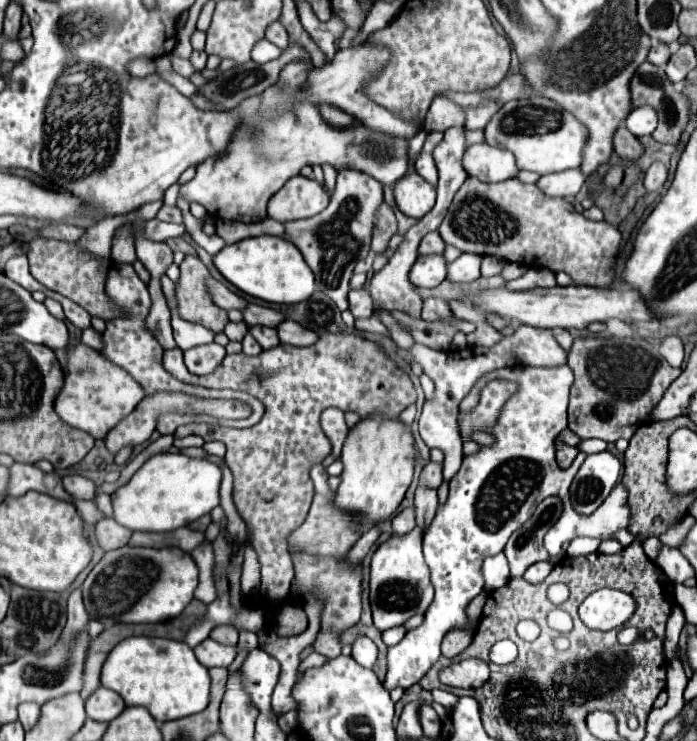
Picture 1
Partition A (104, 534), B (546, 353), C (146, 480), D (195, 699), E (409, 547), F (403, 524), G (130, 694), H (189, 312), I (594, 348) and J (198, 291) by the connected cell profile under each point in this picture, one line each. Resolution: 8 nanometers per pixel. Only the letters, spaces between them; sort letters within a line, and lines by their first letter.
A
B
C
D G
E
F
H J
I

